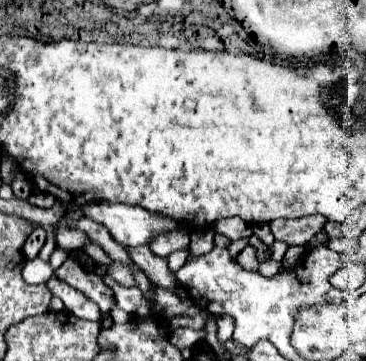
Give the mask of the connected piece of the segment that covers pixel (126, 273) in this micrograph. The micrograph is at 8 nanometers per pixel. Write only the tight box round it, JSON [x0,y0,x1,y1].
[108,263,134,287]

